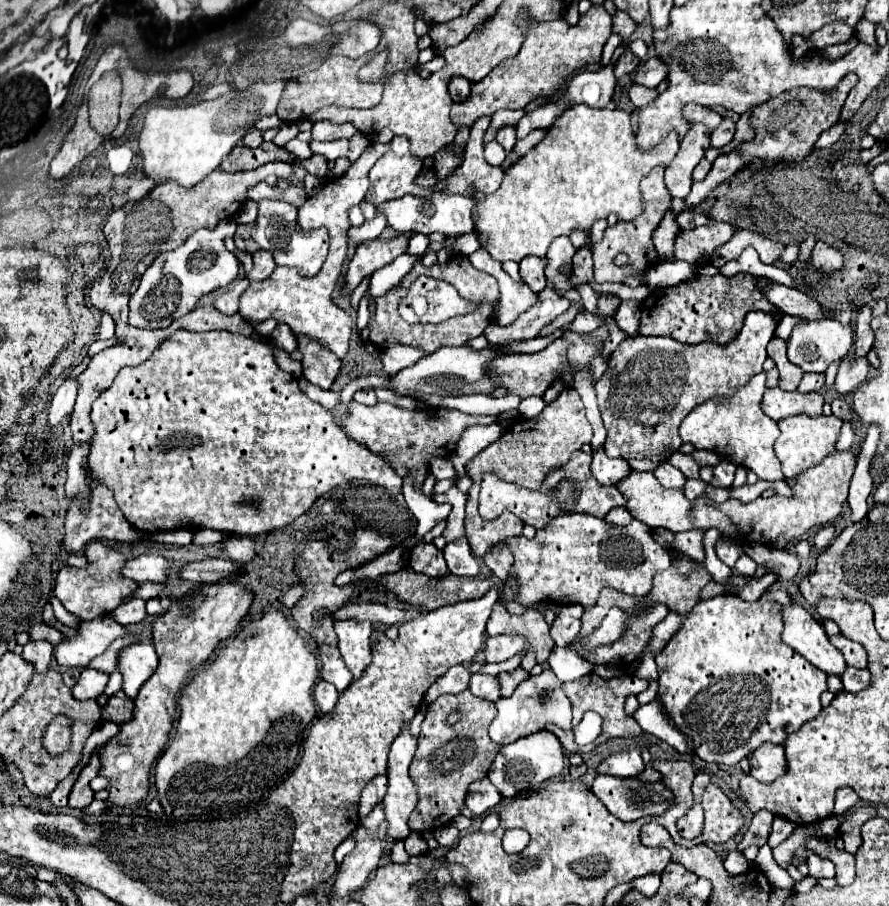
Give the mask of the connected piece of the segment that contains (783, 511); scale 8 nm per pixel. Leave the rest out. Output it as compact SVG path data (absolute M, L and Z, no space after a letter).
M834 451L828 455L820 465L806 469L792 487L792 497L768 497L768 499L754 499L750 503L742 503L738 499L728 499L724 503L714 503L702 493L696 501L686 499L684 489L666 489L654 477L652 471L636 473L632 471L628 479L618 483L618 489L628 499L626 509L632 513L634 519L650 527L666 527L670 531L684 531L684 529L712 529L716 527L722 537L734 539L738 543L776 543L778 537L786 539L786 547L796 543L800 535L810 531L812 527L820 527L830 523L842 513L842 505L848 499L848 485L856 467L856 451Z

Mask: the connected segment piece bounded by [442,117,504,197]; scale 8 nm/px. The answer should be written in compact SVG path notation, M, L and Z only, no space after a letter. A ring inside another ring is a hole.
M480 117L472 129L464 153L464 163L446 179L442 193L446 195L466 195L472 197L476 191L484 195L494 193L504 177L502 167L492 167L482 157L482 137L490 127L492 117Z

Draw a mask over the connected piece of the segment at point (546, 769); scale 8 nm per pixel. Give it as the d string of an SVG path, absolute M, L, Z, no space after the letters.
M538 731L534 735L528 735L526 739L514 741L512 745L504 745L488 771L488 779L500 791L502 797L510 799L520 791L532 789L542 781L560 775L562 769L564 769L564 753L562 745L558 743L558 737L554 737L550 731Z

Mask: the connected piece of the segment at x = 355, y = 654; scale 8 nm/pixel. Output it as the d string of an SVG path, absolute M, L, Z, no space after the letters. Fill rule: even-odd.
M346 619L346 621L336 621L334 629L338 635L338 649L346 661L346 667L352 671L354 679L358 679L372 659L370 655L372 623Z

